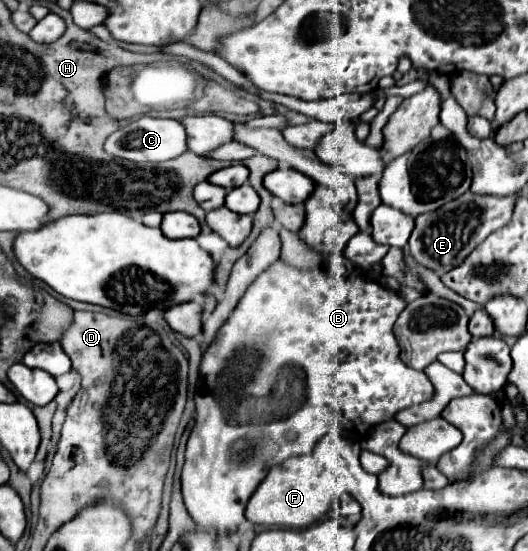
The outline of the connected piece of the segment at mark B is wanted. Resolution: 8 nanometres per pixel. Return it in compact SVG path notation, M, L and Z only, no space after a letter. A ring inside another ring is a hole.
M275 261L275 265L271 265L267 271L263 271L253 281L251 289L247 289L245 297L239 301L239 305L235 307L235 311L231 313L231 317L217 331L215 341L211 343L211 347L207 349L207 353L201 359L201 369L199 369L199 373L201 373L199 383L201 385L197 385L197 395L195 395L198 415L197 419L195 419L195 425L193 425L193 431L189 435L189 441L187 441L185 465L183 465L183 475L181 475L183 499L185 499L185 505L187 505L187 511L189 511L189 515L193 517L193 521L201 529L207 529L207 531L213 531L213 533L231 535L231 533L235 533L239 529L241 523L247 521L245 507L254 493L254 489L259 485L259 481L265 478L263 476L265 473L262 471L265 460L267 461L267 467L265 467L267 471L271 463L277 465L277 463L281 463L287 457L311 453L313 447L315 447L315 443L329 431L331 423L335 423L335 421L337 423L343 423L345 421L347 423L347 435L353 441L361 441L373 425L383 423L383 421L389 421L389 419L393 419L393 415L397 411L401 411L405 407L411 407L411 405L417 405L417 403L423 403L423 401L429 401L433 397L433 385L427 379L427 375L423 371L415 371L415 369L407 367L399 359L399 347L397 347L397 341L395 341L395 335L393 335L393 325L395 325L395 319L399 317L399 313L403 309L405 309L405 301L395 291L385 289L385 287L381 287L375 281L359 279L357 275L355 275L355 281L339 281L339 279L329 277L323 269L301 271L301 269L295 269L295 267L291 267L291 265L283 263L283 261ZM253 435L261 435L261 439L263 439L261 459L258 462L253 461L253 463L237 463L237 461L231 461L231 445L235 441L239 441L239 439L253 437Z

